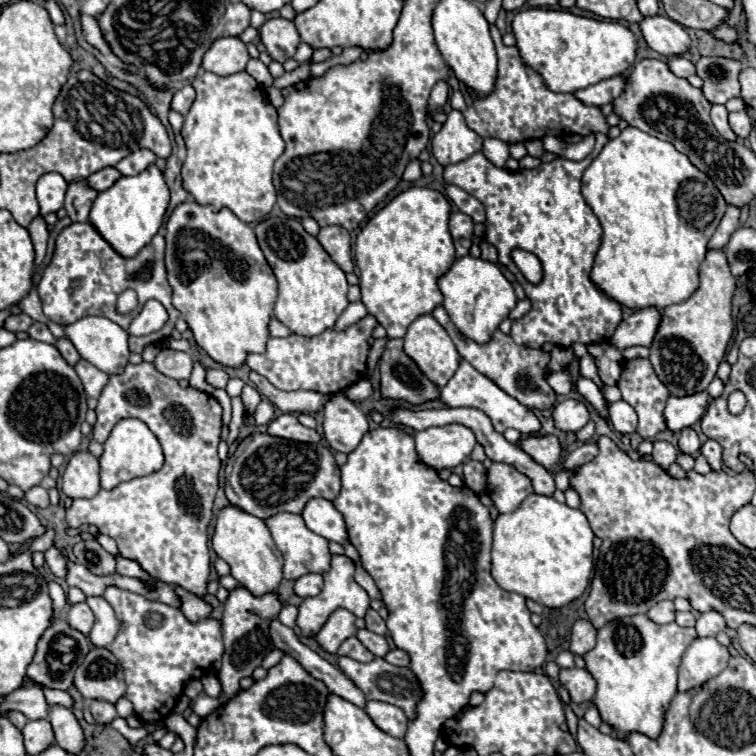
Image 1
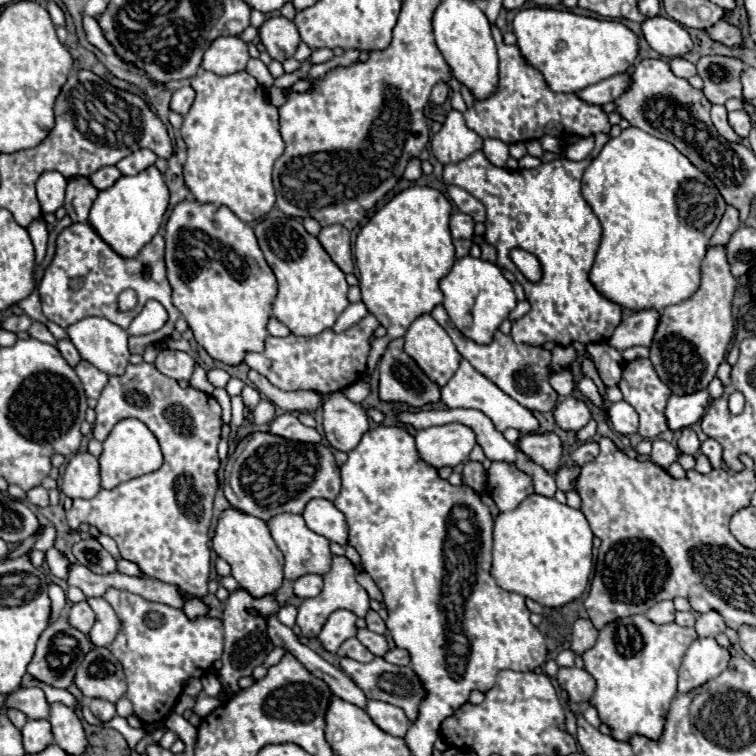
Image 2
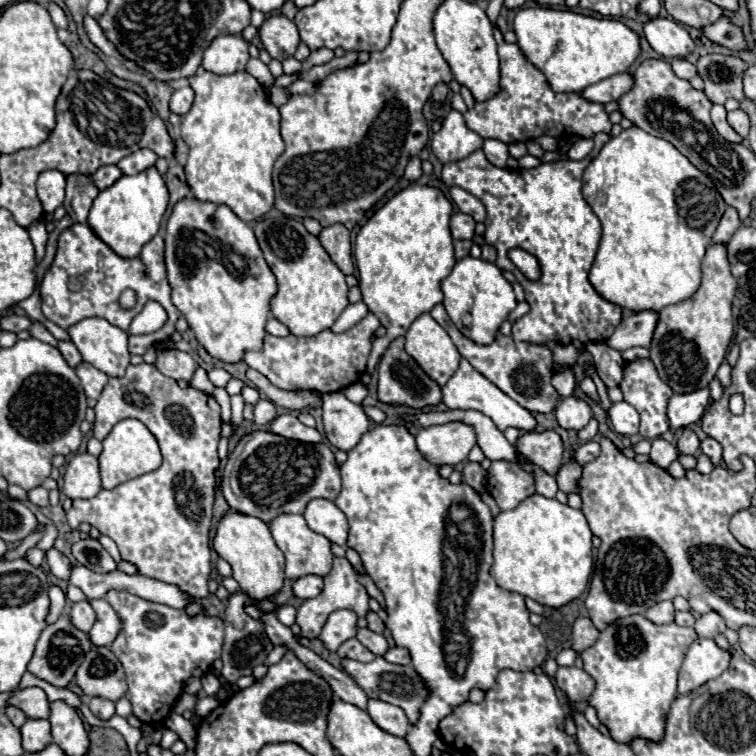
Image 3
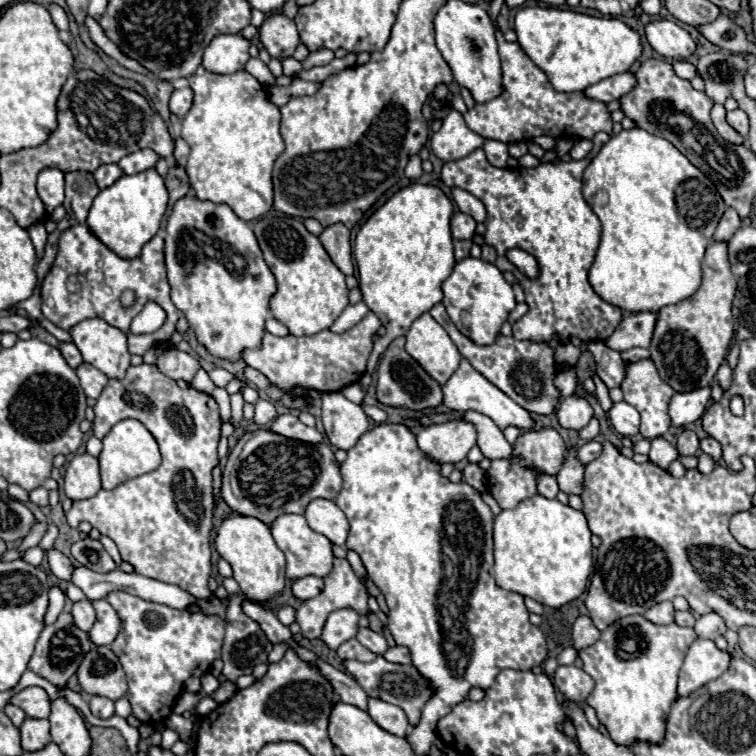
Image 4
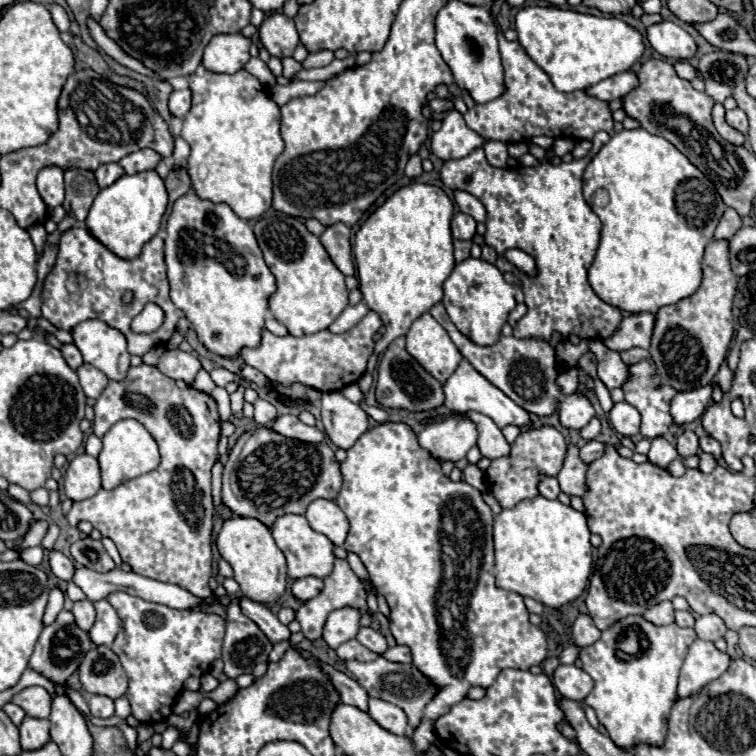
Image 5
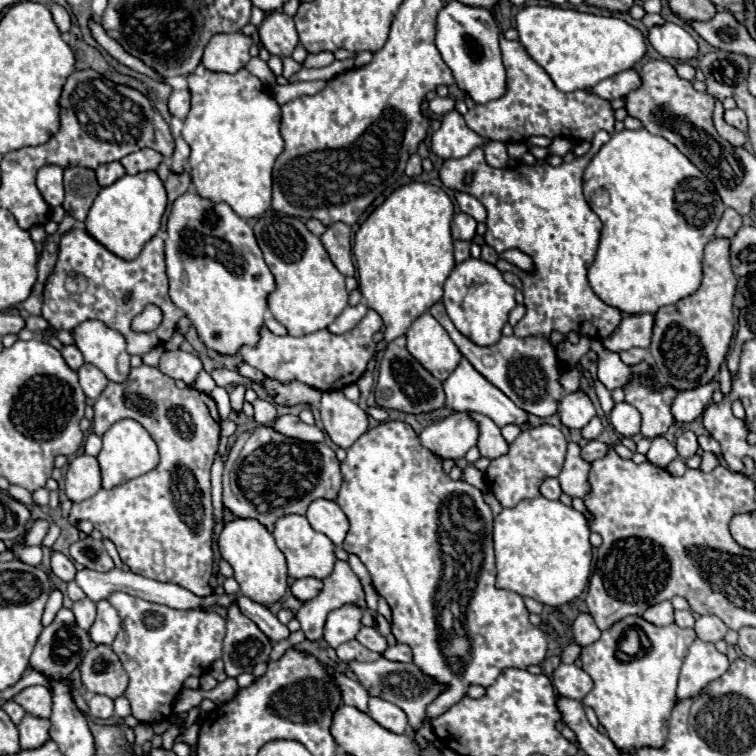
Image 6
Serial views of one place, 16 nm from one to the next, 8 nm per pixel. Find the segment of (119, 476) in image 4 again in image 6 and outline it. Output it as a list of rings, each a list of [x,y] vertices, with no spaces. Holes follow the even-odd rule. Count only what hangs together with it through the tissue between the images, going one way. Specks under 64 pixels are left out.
[[[120,420],[116,422],[106,434],[104,434],[104,446],[98,454],[100,470],[102,470],[102,488],[110,490],[114,486],[120,486],[126,480],[132,480],[136,476],[142,476],[150,470],[154,470],[160,462],[158,446],[152,440],[152,436],[146,432],[146,428],[136,420]]]

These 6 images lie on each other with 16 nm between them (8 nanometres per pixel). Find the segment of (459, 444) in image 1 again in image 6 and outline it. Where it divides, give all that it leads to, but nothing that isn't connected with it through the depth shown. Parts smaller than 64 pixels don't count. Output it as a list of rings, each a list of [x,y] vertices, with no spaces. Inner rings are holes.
[[[452,412],[448,418],[426,426],[420,432],[420,442],[430,448],[442,460],[460,460],[476,446],[478,428],[474,420],[468,420],[466,412]]]

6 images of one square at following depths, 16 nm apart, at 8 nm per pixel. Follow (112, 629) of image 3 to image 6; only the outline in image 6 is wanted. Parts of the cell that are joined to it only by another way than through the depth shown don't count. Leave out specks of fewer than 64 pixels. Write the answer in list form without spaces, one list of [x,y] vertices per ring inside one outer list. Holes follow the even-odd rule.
[[[108,600],[96,602],[96,610],[98,610],[98,616],[90,628],[90,638],[94,644],[110,646],[122,628],[122,620]]]

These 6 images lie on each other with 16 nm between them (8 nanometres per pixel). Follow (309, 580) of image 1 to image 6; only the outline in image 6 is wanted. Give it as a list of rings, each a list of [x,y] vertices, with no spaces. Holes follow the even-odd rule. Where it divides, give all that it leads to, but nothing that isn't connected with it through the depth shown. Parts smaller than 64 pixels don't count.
[[[308,576],[308,578],[300,578],[300,580],[294,580],[294,584],[290,586],[292,594],[294,594],[300,602],[306,602],[306,600],[314,598],[314,596],[320,592],[320,588],[322,588],[322,580],[312,578],[312,576]]]

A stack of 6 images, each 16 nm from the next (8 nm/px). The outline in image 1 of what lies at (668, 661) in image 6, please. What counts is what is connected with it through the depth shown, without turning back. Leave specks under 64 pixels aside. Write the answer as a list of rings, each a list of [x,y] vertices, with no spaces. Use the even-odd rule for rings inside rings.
[[[646,614],[620,618],[598,630],[596,648],[584,654],[586,670],[598,682],[592,702],[596,704],[602,720],[612,724],[620,738],[628,732],[642,732],[650,738],[660,734],[664,714],[676,694],[676,670],[680,658],[694,638],[697,638],[695,628],[682,628],[674,622],[660,626]],[[628,628],[634,628],[640,636],[638,648],[628,648]]]

